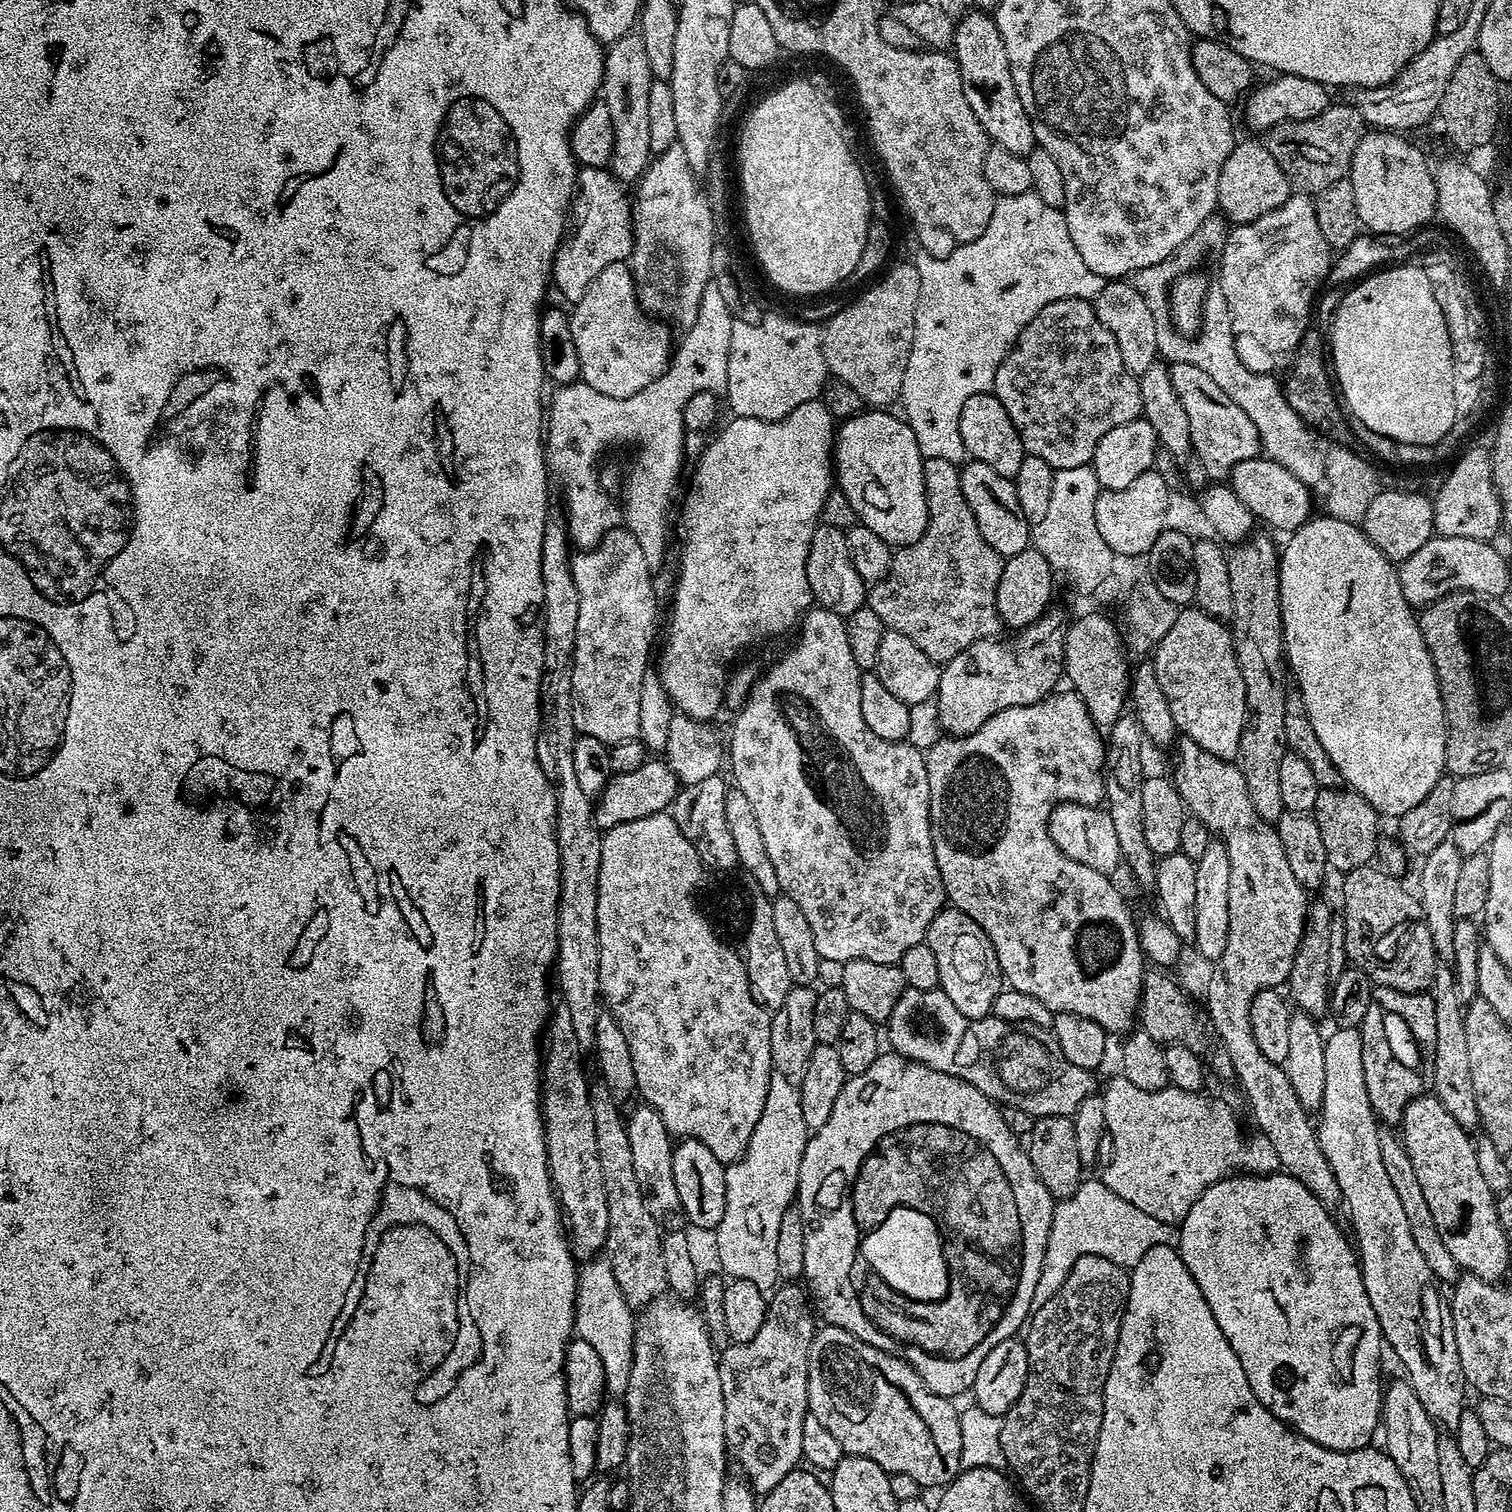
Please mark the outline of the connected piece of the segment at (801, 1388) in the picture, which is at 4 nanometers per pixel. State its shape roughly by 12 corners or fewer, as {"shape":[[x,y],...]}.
{"shape":[[792,1282],[718,1356],[724,1446],[757,1494],[802,1460],[818,1320]]}

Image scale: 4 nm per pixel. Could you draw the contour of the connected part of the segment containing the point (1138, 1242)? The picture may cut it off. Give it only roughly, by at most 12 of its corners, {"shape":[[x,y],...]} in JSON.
{"shape":[[1103,1179],[1052,1210],[1033,1309],[1086,1254],[1132,1269],[1175,1245],[1177,1225],[1138,1210]]}

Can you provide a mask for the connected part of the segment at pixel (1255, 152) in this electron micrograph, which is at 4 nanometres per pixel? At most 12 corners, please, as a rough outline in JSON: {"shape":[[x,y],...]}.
{"shape":[[1239,141],[1218,180],[1219,209],[1244,224],[1292,183],[1267,145]]}

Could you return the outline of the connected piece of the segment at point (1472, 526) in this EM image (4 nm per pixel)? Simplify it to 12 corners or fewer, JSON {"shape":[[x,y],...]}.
{"shape":[[1491,455],[1455,457],[1439,481],[1436,532],[1495,541],[1504,515]]}

